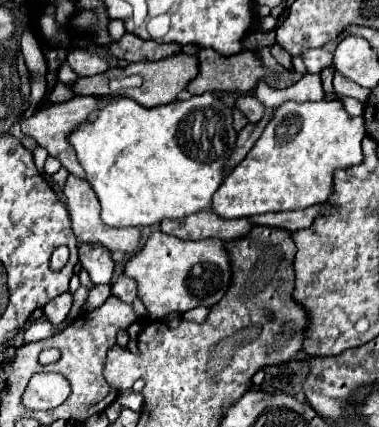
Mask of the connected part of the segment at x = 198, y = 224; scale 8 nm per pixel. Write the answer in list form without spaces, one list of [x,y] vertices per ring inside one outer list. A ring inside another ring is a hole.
[[[204,210],[202,214],[192,214],[190,218],[182,218],[182,222],[160,222],[160,230],[164,234],[182,238],[182,240],[204,240],[204,238],[220,238],[224,242],[232,238],[246,236],[246,230],[250,230],[252,224],[242,220],[226,220],[210,210]]]

